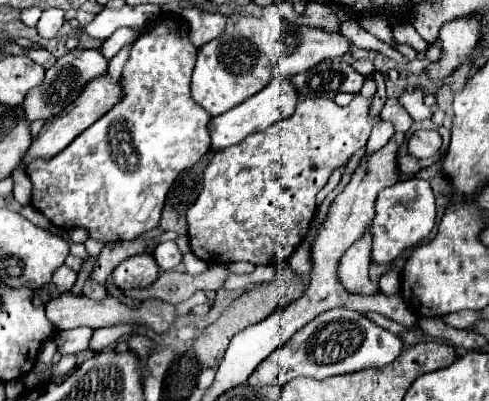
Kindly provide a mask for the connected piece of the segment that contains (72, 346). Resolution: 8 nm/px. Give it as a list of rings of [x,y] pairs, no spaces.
[[[78,327],[78,329],[70,329],[70,331],[58,331],[56,333],[58,351],[62,355],[84,351],[88,347],[88,341],[90,341],[92,333],[94,333],[94,329],[88,329],[88,327]]]

